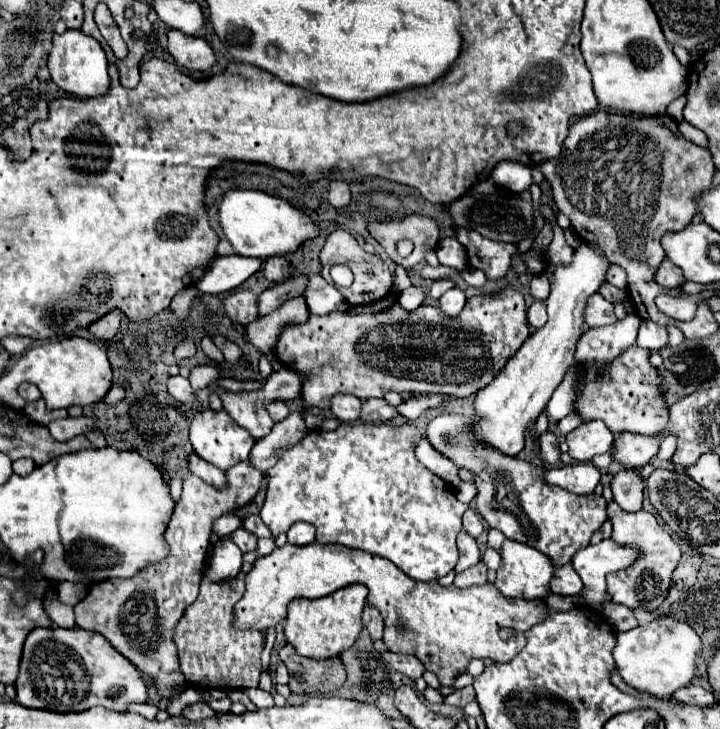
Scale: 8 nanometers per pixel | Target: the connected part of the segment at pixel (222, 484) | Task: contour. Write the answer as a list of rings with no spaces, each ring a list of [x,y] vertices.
[[[193,454],[193,456],[189,458],[189,470],[191,470],[195,476],[199,476],[201,480],[205,480],[207,484],[211,484],[211,486],[215,486],[215,488],[219,488],[219,490],[225,490],[225,488],[227,488],[227,476],[225,476],[225,472],[219,470],[217,466],[205,462],[205,460],[199,458],[197,454]]]

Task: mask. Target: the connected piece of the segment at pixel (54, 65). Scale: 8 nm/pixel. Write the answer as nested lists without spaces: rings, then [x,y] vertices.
[[[65,30],[63,34],[53,36],[53,50],[49,54],[47,66],[53,82],[71,96],[93,98],[93,96],[105,96],[109,92],[111,80],[107,72],[109,62],[105,58],[105,52],[93,36],[87,36],[81,30]]]

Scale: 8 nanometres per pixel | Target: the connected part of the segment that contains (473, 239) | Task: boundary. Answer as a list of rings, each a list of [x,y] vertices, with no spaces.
[[[457,228],[457,240],[465,246],[469,264],[483,270],[491,280],[503,278],[511,266],[511,256],[517,254],[517,248],[513,244],[483,238],[479,232],[467,228]]]

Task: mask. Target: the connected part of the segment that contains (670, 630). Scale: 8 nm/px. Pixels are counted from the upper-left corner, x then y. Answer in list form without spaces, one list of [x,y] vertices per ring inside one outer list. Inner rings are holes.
[[[659,616],[645,626],[637,626],[629,632],[617,634],[617,646],[613,658],[621,678],[639,692],[657,696],[671,696],[675,690],[691,684],[695,678],[697,658],[703,650],[703,642],[689,624],[675,620],[675,616]]]

